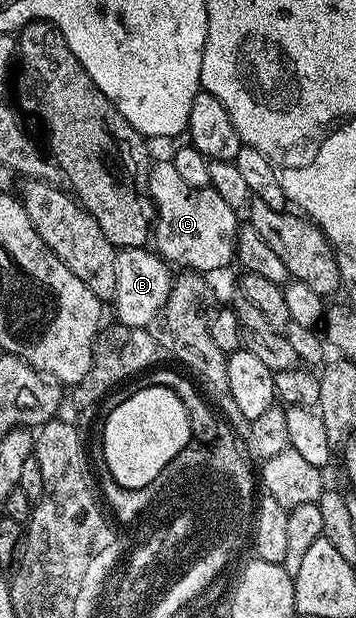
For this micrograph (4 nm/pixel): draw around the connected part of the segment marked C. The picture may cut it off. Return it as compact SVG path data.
M164 158L151 165L148 169L148 189L152 195L154 209L154 248L163 256L169 265L177 266L184 270L191 270L201 274L216 272L229 263L233 263L236 254L236 233L238 231L237 209L230 207L211 186L195 188L186 186L186 181L180 177L178 170L174 170L171 159Z

